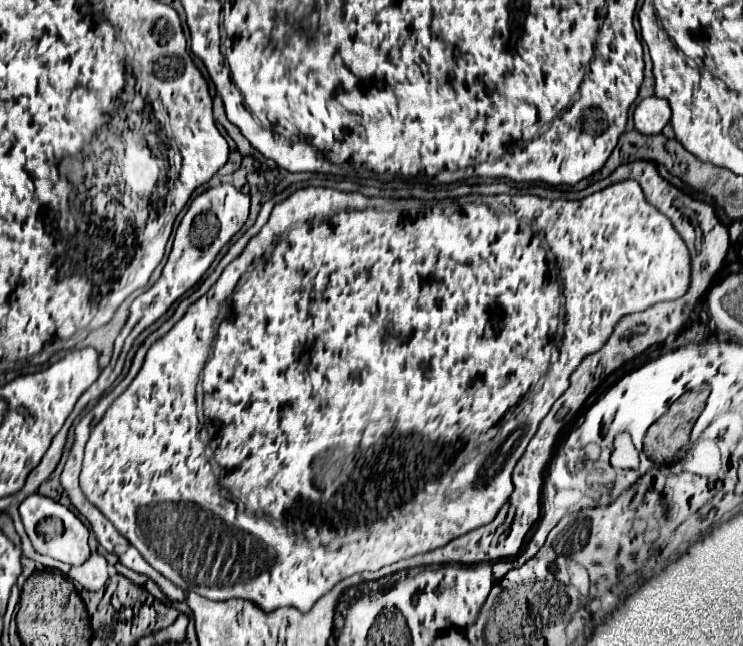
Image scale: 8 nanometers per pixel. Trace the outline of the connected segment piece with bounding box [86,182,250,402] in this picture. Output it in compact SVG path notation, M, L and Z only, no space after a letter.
M224 182L224 184L216 186L216 188L200 194L190 204L190 208L188 208L188 212L186 212L180 228L176 230L174 246L172 246L172 252L168 256L168 262L166 262L166 266L162 270L162 276L158 278L158 282L148 292L140 294L132 302L132 306L130 306L130 318L128 318L126 326L122 328L120 336L116 338L112 362L102 370L100 378L86 390L88 392L88 402L100 398L112 386L110 374L112 374L114 364L116 364L116 360L118 360L118 356L122 352L122 344L124 344L126 336L132 332L132 328L140 322L142 314L158 314L158 316L162 316L184 292L188 292L192 286L196 286L202 280L202 276L208 272L208 268L212 266L212 262L220 254L220 250L232 240L232 236L236 232L240 232L240 228L248 220L248 210L250 210L250 198L246 194L242 194L240 190L236 190L230 182Z

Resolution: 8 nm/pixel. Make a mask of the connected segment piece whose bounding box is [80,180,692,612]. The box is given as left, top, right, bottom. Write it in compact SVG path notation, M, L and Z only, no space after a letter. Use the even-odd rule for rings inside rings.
M624 180L624 182L618 182L618 184L612 184L612 186L608 186L608 188L604 188L604 190L598 190L598 192L594 192L594 194L590 194L590 196L586 196L586 198L582 198L582 200L542 200L542 198L536 198L536 196L506 196L506 194L502 194L502 196L462 196L462 198L454 198L454 200L452 200L452 198L446 198L446 200L432 200L432 202L426 202L426 200L416 200L416 198L406 198L406 200L386 200L386 202L384 202L384 198L369 198L369 197L368 197L368 198L367 198L367 197L366 197L366 196L362 196L362 194L348 194L348 192L338 192L338 190L332 190L332 188L304 188L304 190L296 190L296 192L294 192L294 194L292 194L292 196L290 196L290 198L288 198L288 200L284 200L284 202L280 202L280 204L276 204L276 206L274 206L274 210L272 210L272 216L270 216L270 220L268 220L268 224L266 224L266 226L264 226L264 228L262 228L262 230L260 230L260 232L258 232L258 234L256 234L256 236L254 236L254 238L252 238L252 240L250 240L250 242L248 242L248 246L246 246L246 248L244 248L244 252L242 252L242 254L240 254L240 256L238 256L238 258L236 258L236 260L234 260L234 262L232 262L232 264L230 264L230 266L228 266L228 268L226 268L226 270L224 270L224 272L222 272L222 276L220 276L220 278L218 278L218 282L216 282L216 284L214 284L214 286L212 286L212 288L210 288L210 290L208 290L208 292L206 292L206 294L204 294L204 296L202 296L202 298L200 298L200 300L196 300L196 302L194 302L194 304L192 304L192 306L190 306L190 308L188 308L188 312L186 312L186 314L184 314L184 318L182 318L182 320L180 320L180 322L178 322L178 324L176 324L176 326L174 326L174 328L172 328L172 330L170 330L170 332L168 332L168 334L166 334L166 336L164 336L164 338L160 338L160 340L158 340L158 342L156 342L156 344L154 344L154 346L152 346L152 348L150 348L150 350L148 350L148 354L146 354L146 360L144 360L144 366L142 366L142 370L140 370L140 372L138 372L138 376L136 376L136 378L134 378L134 382L132 382L132 384L130 384L130 386L128 386L128 390L126 390L126 392L124 392L124 394L122 394L122 396L120 396L120 398L118 398L118 400L116 400L116 402L114 402L114 404L112 404L112 406L110 406L110 408L108 408L108 412L106 412L106 414L104 414L104 418L102 418L102 420L100 420L100 422L98 422L98 424L96 424L96 426L94 426L94 428L92 428L92 434L90 434L90 440L88 440L88 442L86 442L86 454L84 454L84 456L88 456L88 458L84 458L84 464L82 464L82 474L80 474L80 486L82 486L82 492L84 492L84 494L86 494L86 498L88 498L88 500L90 500L90 502L92 502L92 504L94 504L94 506L96 506L96 508L98 508L98 510L100 510L100 512L102 512L102 514L104 514L104 516L106 516L106 518L110 518L110 522L112 522L112 524L114 524L114 526L115 526L115 528L116 528L116 529L117 529L117 530L118 530L118 532L122 532L122 536L124 536L124 538L126 538L126 540L128 540L128 542L130 542L130 544L132 544L132 546L136 546L136 548L138 548L138 552L140 552L140 554L142 554L142 556L144 556L144 558L146 558L146 562L148 562L148 564L150 564L150 566L154 566L154 568L156 568L156 570L158 570L158 572L160 572L160 574L162 574L162 576L166 576L166 578L168 578L168 580L170 580L170 582L174 582L174 584L176 584L176 586L178 586L178 588L184 588L184 590L194 590L194 592L198 592L198 594L200 594L200 596L204 596L204 598L208 598L208 600L228 600L228 598L246 598L246 600L252 600L252 602L256 602L256 604L258 604L258 606L260 606L260 608L264 608L264 610L274 610L274 608L280 608L280 606L296 606L296 608L298 608L298 610L304 610L304 612L308 612L308 610L310 610L310 608L312 608L312 606L314 606L314 604L316 604L316 600L318 600L318 598L320 598L320 596L324 596L324 594L326 594L326 592L330 592L330 590L332 590L332 588L334 588L334 586L336 586L336 584L338 584L338 582L340 582L340 580L344 580L344 578L346 578L346 576L352 576L352 574L360 574L360 572L364 572L364 570L380 570L380 568L382 568L382 566L388 566L388 564L394 564L394 562L398 562L398 560L400 560L400 558L408 558L408 556L410 556L410 550L424 550L424 552L430 552L430 550L436 550L436 548L440 548L440 546L444 546L444 544L448 544L448 542L450 542L450 540L454 540L454 538L458 538L458 536L462 536L462 534L466 534L466 532L470 532L470 530L474 530L474 528L480 528L480 526L486 526L486 524L488 524L488 522L492 522L492 518L494 518L494 516L496 516L496 514L498 514L498 510L500 510L500 506L502 506L502 504L504 504L504 502L508 502L508 498L510 498L510 494L512 494L512 470L514 470L514 466L516 466L516 462L518 462L518 460L520 460L520 456L522 456L522 454L524 454L524 450L526 450L526 446L528 446L528 442L530 442L530 438L532 438L532 436L534 436L534 432L536 432L536 430L538 430L538 424L540 424L540 420L542 420L542 418L544 418L544 416L546 416L546 414L548 414L548 410L550 410L550 408L552 408L552 404L554 404L554 402L556 402L556 400L558 400L558 398L560 398L560 396L562 396L562 394L564 394L564 390L566 390L566 388L568 388L568 378L570 378L570 374L572 374L572 370L574 370L574 368L576 368L576 366L578 366L578 364L580 364L580 362L582 362L582 358L584 358L584 356L588 356L588 354L592 354L592 352L596 352L596 350L600 350L600 348L602 348L602 344L604 344L604 342L606 342L606 340L608 340L608 336L610 336L610 334L612 334L612 330L614 330L614 324L616 324L616 322L618 322L618 318L622 318L622 316L624 316L624 314L632 314L632 312L642 312L642 310L646 310L646 308L648 308L648 306L652 306L652 304L658 304L658 302L664 302L664 300L678 300L678 298L682 298L682 296L684 296L684 294L686 294L686 292L688 292L688 288L690 288L690 282L692 282L692 260L690 260L690 252L688 252L688 246L686 246L686 242L682 242L682 238L680 238L680 234L678 234L678 232L676 232L676 230L674 230L674 226L672 226L672 222L670 222L670 220L668 220L668 218L666 218L666 216L664 216L664 214L660 214L660 210L656 210L656 208L654 208L654 206L652 206L652 204L650 204L650 202L648 202L648 200L646 200L646 198L644 198L644 192L642 192L642 188L640 188L640 184L638 184L638 182L636 182L636 180ZM322 214L332 214L332 218L330 218L330 220L326 220L326 222L322 222ZM294 226L296 226L296 230L292 230L292 232L296 232L296 236L300 236L300 242L292 242L292 240L290 240L290 244L288 244L288 238L294 238L294 236L292 236L292 234L286 234L286 236L284 236L284 238L280 238L280 234L284 234L284 232L290 232L290 228L294 228ZM544 234L546 234L546 242L548 242L548 246L550 246L550 250L552 250L552 254L554 254L554 256L556 256L556 260L558 260L558 266L560 266L560 276L562 276L562 284L564 284L564 298L566 298L566 324L564 324L564 334L562 334L562 340L560 340L560 344L558 344L558 354L560 354L560 356L558 356L558 360L556 360L556 362L554 362L554 364L550 364L550 366L548 366L548 362L550 362L550 352L552 352L552 346L554 346L554 334L556 334L556 328L558 328L558 322L560 322L560 288L558 288L558 284L556 284L556 278L554 278L554 270L552 270L552 264L550 264L550 262L548 262L548 258L546 258L546 244L544 244ZM278 238L280 238L280 242L278 242L278 244L276 244L276 246L274 246L274 248L272 248L272 250L270 250L270 252L268 252L268 254L266 254L266 256L264 256L264 260L258 260L258 262L264 262L264 269L263 269L263 270L260 270L260 274L259 274L259 270L253 270L253 271L252 271L252 266L250 266L250 264L252 264L252 262L254 262L254 260L256 260L256 256L260 256L260 254L264 254L264 252L266 252L266 250L268 250L268 248L270 248L270 246L272 246L272 244L274 244L274 240L278 240ZM246 270L248 270L248 272L250 272L250 275L249 275L249 276L246 276L246 274L244 274L244 272L246 272ZM202 372L204 372L204 373L203 373L203 382L202 382L202 388L203 388L203 391L204 391L204 414L206 414L206 416L212 416L212 420L214 420L214 426L216 426L216 428L218 428L218 432L216 432L216 440L218 440L218 448L216 448L216 456L214 456L214 458L216 458L216 462L218 462L218 464L220 464L220 466L222 466L222 470L224 470L224 474L220 474L220 484L222 484L222 486L220 486L220 484L218 484L218 482L216 482L216 480L214 480L214 478L212 478L212 468L210 468L210 462L208 462L208 458L206 458L206 454L204 454L204 450L205 450L205 447L206 447L206 444L205 444L205 443L204 443L204 442L202 442L202 440L200 440L200 420L198 420L198 414L197 414L197 410L196 410L196 407L197 407L197 405L196 405L196 399L197 399L197 395L196 395L196 384L198 384L198 382L200 382L200 378L202 378ZM540 376L542 376L542 378L544 378L544 382L542 382L542 388L540 388L540 390L538 390L538 392L536 392L536 404L522 404L522 406L518 406L518 405L519 405L519 404L518 404L518 402L521 402L521 401L523 401L523 399L524 399L524 397L525 397L525 395L526 395L526 393L527 393L527 392L528 392L528 390L530 390L530 388L532 388L532 386L534 386L534 384L536 384L536 378L540 378ZM364 430L366 430L366 434L368 434L368 436L370 436L370 438L372 438L372 440L368 440L368 444L364 444L364 446L360 446L360 434L364 434ZM442 470L446 470L446 472L452 472L452 474L450 474L450 478L448 478L448 482L446 482L446 484L442 484L442 486L448 486L448 490L436 490L436 492L434 492L434 494L432 494L432 496L428 496L428 500L426 500L426 498L424 498L424 500L420 500L420 498L418 498L418 492L420 492L420 490L426 490L426 486L428 486L428 478L430 478L430 480L432 480L432 482L436 482L436 484L438 484L438 480L442 480L442 478L440 478L440 476L444 476L444 472L442 472ZM222 488L228 488L228 490L230 490L230 494L232 494L232 496L234 496L234 498L238 498L238 500L240 500L240 502L244 502L244 508L240 508L240 506L238 506L238 504L236 504L236 502L234 502L234 500L230 500L230 498L226 498L226 496L222 496Z

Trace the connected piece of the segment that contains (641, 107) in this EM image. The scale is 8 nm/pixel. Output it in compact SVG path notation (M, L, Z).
M646 98L634 108L634 128L642 134L658 134L670 122L670 104L662 98Z

